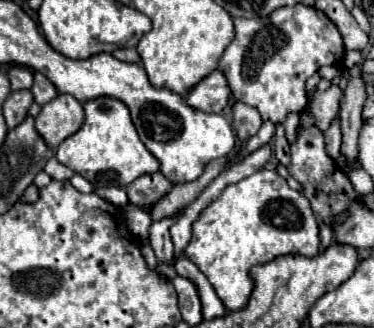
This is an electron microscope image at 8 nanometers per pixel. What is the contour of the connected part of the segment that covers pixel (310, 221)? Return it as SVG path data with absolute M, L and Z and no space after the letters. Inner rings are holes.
M259 170L235 184L229 184L217 200L213 200L205 210L201 210L199 218L193 222L193 238L183 250L183 256L189 258L193 264L199 266L199 270L209 278L213 284L217 296L225 304L227 310L243 310L249 304L251 292L255 288L255 282L251 278L251 268L259 264L267 264L279 256L287 254L299 254L313 258L319 254L319 228L317 218L313 216L313 210L309 206L309 200L299 194L297 190L291 190L275 170Z

